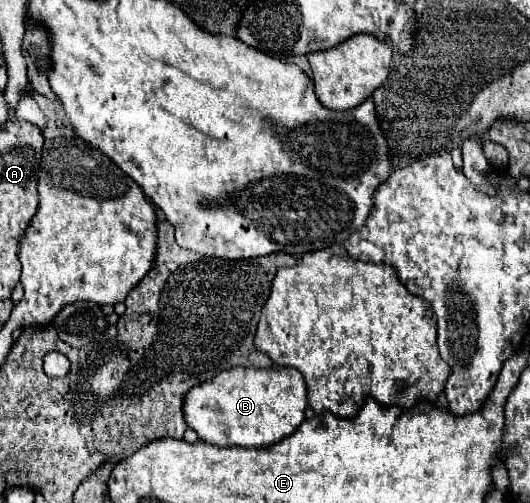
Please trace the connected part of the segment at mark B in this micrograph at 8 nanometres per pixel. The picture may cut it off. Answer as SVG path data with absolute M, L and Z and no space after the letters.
M277 366L267 370L231 368L219 372L209 382L193 386L193 390L189 390L189 394L185 396L183 414L185 414L185 424L197 432L201 442L221 446L221 448L231 448L231 446L265 448L275 442L281 442L285 436L297 430L297 426L305 420L305 406L307 406L307 388L305 388L303 374L299 370L277 368Z

